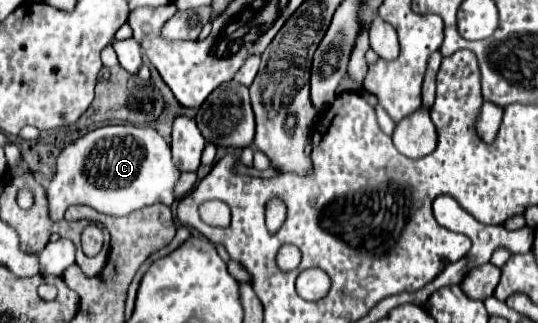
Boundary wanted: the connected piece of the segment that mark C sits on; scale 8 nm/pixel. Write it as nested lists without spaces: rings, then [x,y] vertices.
[[[103,126],[63,148],[55,176],[45,186],[49,218],[59,222],[71,204],[85,204],[101,214],[127,216],[151,204],[171,206],[179,170],[171,162],[171,146],[151,126]]]

